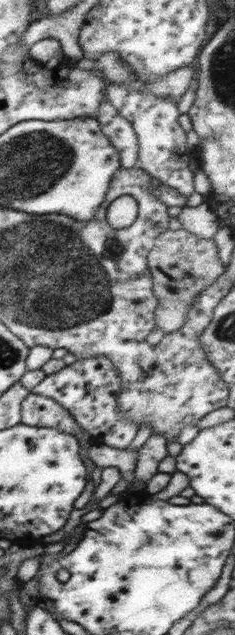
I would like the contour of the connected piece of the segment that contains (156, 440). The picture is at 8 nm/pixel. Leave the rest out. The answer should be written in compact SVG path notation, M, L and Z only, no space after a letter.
M153 433L147 442L139 448L134 483L146 486L149 480L159 473L158 463L168 456L167 445L163 436Z

